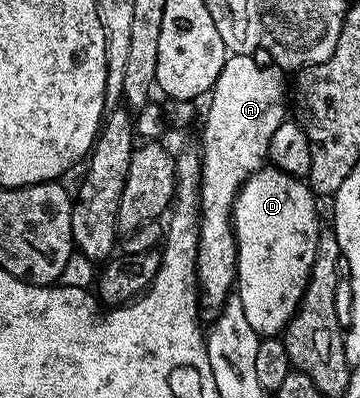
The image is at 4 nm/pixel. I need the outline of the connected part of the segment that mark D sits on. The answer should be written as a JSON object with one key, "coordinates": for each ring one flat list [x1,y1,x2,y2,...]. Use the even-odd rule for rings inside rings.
{"coordinates":[[262,165,245,180,233,203,233,236,237,242,235,298,243,305,243,317,259,337,277,337,297,311,315,261,315,245,323,226,317,220,317,203,304,178,288,175,272,165]]}

